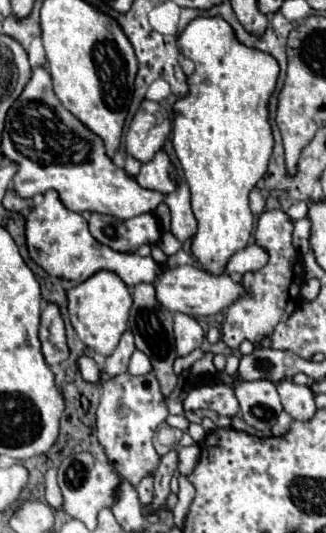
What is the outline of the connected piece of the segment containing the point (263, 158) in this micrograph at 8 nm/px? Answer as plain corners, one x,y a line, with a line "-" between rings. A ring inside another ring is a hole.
197,16
195,20
191,20
179,36
179,50
195,64
195,72
187,76
189,94
173,104
171,138
175,154
183,168
183,178
191,188
193,214
199,222
191,250
203,270
211,274
222,274
228,259
235,252
246,248
253,238
253,212
249,208
249,192
265,174
275,144
269,122
269,100
277,86
279,66
271,54
253,50
239,42
229,22
221,16

